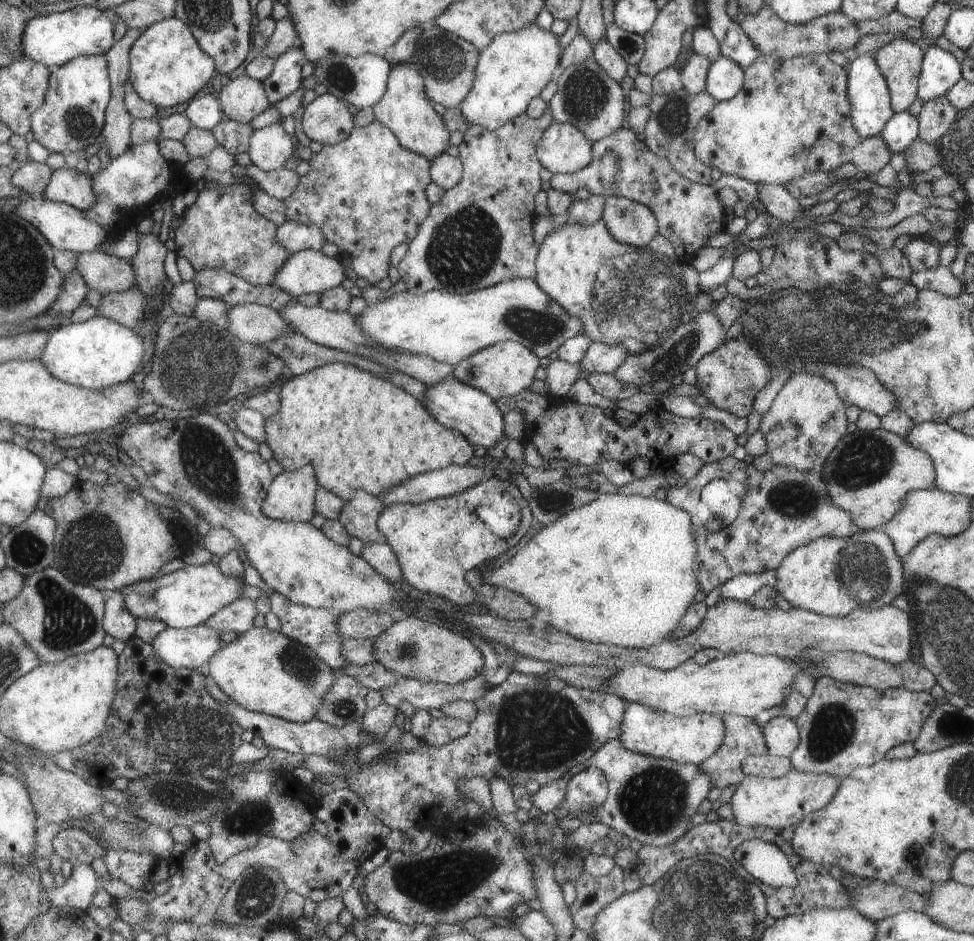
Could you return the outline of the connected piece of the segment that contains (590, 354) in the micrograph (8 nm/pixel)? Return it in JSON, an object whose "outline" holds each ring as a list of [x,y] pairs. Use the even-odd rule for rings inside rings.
{"outline":[[[593,341],[579,364],[589,373],[613,374],[614,370],[624,362],[626,356],[629,355],[624,344],[606,345]]]}

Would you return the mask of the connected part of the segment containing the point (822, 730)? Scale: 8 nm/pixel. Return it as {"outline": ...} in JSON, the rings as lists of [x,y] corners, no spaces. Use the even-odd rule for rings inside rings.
{"outline":[[[818,677],[814,694],[806,702],[806,708],[798,718],[799,747],[792,752],[790,764],[794,770],[830,774],[844,780],[856,768],[872,766],[883,760],[892,748],[919,738],[923,725],[938,707],[931,692],[908,691],[904,688],[876,690],[876,688],[835,681],[830,677]]]}

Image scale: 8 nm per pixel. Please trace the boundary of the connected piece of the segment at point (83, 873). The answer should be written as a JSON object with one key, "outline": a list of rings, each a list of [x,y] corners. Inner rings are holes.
{"outline":[[[88,864],[74,865],[71,877],[63,886],[50,890],[52,902],[56,908],[76,908],[89,911],[100,891],[100,882],[96,870]]]}

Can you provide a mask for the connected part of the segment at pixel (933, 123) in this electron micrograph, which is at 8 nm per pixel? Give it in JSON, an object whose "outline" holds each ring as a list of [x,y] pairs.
{"outline":[[[947,96],[924,103],[918,120],[918,139],[930,144],[938,144],[940,138],[952,128],[958,117],[957,109]]]}

